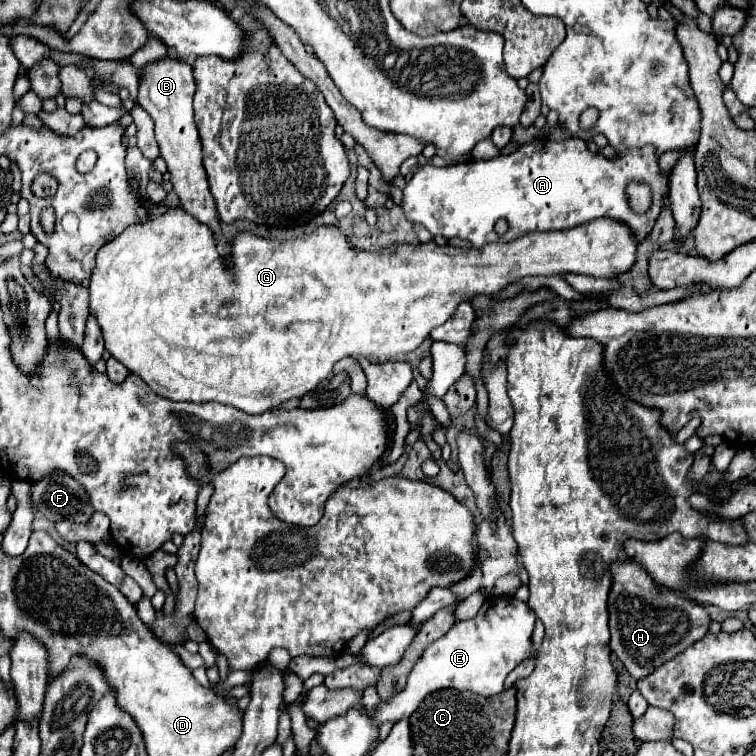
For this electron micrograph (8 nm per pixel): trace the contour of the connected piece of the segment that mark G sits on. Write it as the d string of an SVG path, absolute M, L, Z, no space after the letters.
M168 206L164 214L152 216L146 222L138 222L128 226L118 238L104 244L96 254L96 266L92 270L92 282L90 282L90 312L98 316L98 324L102 328L106 348L108 352L120 360L132 374L138 374L156 394L176 400L176 402L220 402L226 406L234 406L236 410L248 412L248 414L260 414L270 408L276 408L280 402L298 398L306 394L308 390L314 390L322 380L328 378L334 364L342 358L354 358L354 360L376 360L386 362L398 354L414 352L430 334L432 328L444 324L456 310L456 306L464 300L468 300L474 294L486 294L492 296L506 286L514 284L516 280L524 276L556 276L556 274L586 274L594 278L614 278L618 274L630 272L636 264L636 250L640 242L636 242L636 234L624 226L624 222L616 222L610 218L600 218L570 230L552 230L552 232L532 232L524 234L512 242L494 242L480 250L470 248L454 248L454 246L438 246L436 242L428 244L400 244L396 248L388 246L380 252L366 252L358 250L350 244L348 236L338 226L320 226L310 234L304 234L294 240L278 242L274 238L258 236L250 230L240 230L230 242L230 256L224 258L218 254L218 238L216 234L202 222L198 222L192 214L182 210L180 206Z

